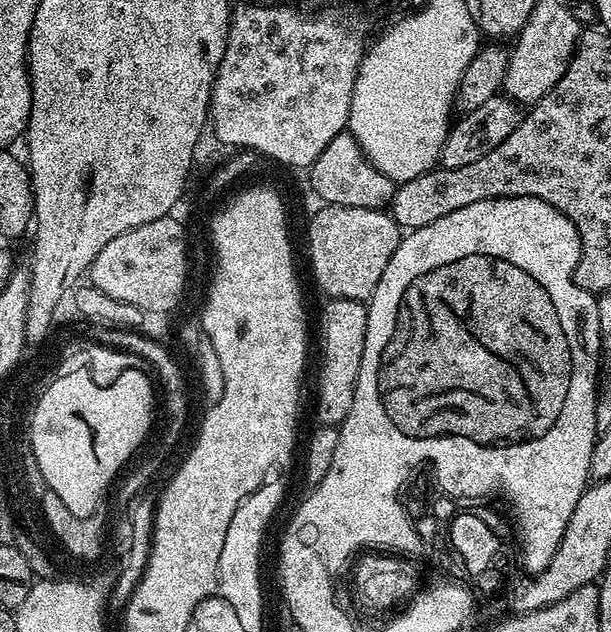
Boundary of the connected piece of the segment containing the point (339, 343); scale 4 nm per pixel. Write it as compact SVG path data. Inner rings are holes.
M359 300L324 301L325 309L321 312L321 321L315 324L315 336L321 339L321 369L317 372L317 421L321 426L340 426L351 410L355 398L355 386L359 378L359 366L363 366L363 346L367 338L368 307Z

